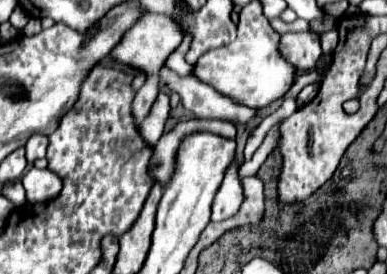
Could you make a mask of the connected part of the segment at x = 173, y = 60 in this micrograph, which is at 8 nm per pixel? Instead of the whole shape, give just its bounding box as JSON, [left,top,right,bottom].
[166,34,192,76]

